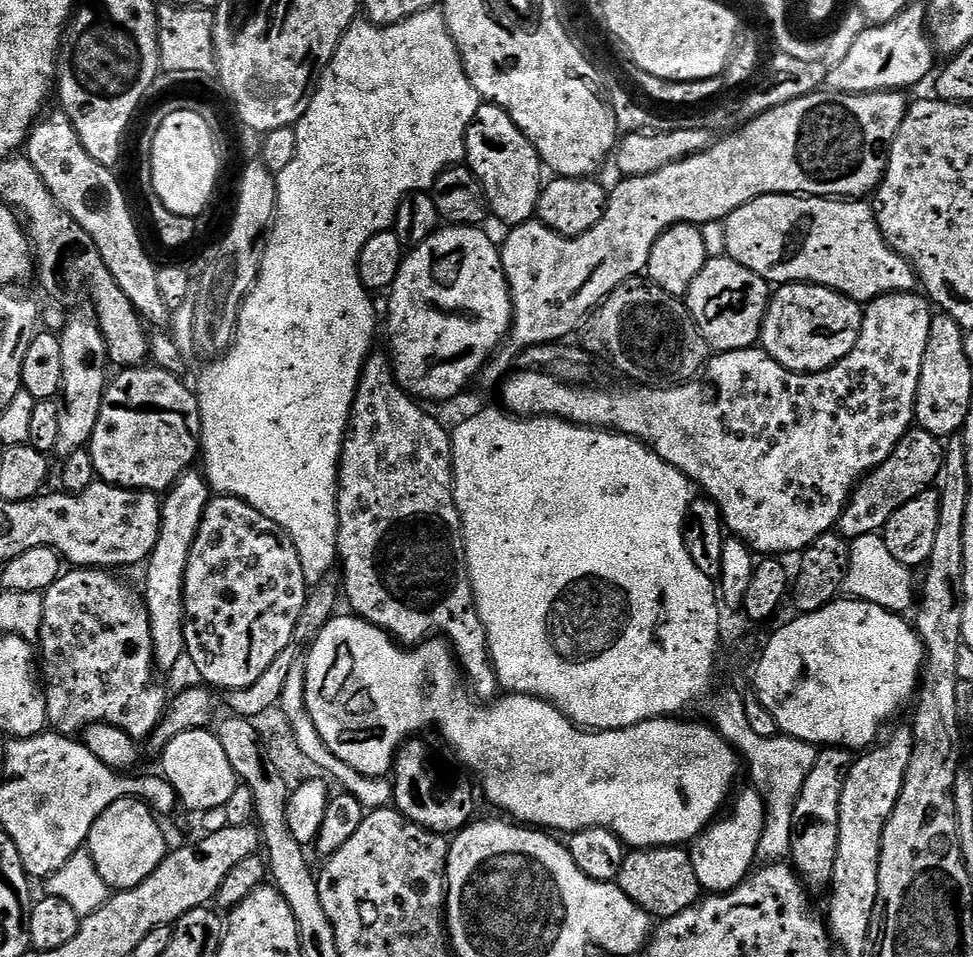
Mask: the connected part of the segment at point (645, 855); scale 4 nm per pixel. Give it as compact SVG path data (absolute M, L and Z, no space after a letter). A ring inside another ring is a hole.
M684 846L637 848L629 851L622 862L622 870L618 870L618 878L614 882L626 894L626 898L633 900L638 907L646 910L648 915L653 918L667 918L682 914L686 909L693 908L702 896L702 886L698 882L698 874L694 874L691 851Z

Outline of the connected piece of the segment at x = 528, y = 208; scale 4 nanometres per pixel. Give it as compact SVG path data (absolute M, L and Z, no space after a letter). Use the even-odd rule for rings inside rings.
M481 103L467 130L464 160L478 178L493 217L502 220L509 228L527 224L535 217L544 185L543 161L508 112L496 104Z

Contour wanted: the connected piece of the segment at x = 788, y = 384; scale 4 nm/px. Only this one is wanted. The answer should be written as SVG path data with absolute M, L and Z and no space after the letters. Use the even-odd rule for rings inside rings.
M891 292L879 296L876 300L867 301L864 308L862 334L858 334L858 342L846 358L842 358L834 366L821 372L791 372L786 370L774 358L765 354L763 348L753 346L742 350L730 350L713 355L709 359L703 373L686 384L677 384L675 388L658 388L655 386L632 386L636 388L591 388L588 382L569 382L551 372L543 370L513 371L499 385L500 400L503 411L517 418L535 418L537 416L555 416L557 420L565 420L571 424L580 424L583 428L599 428L619 432L622 436L633 436L641 444L651 448L658 458L662 458L670 466L674 466L688 477L689 481L701 484L705 488L707 499L714 501L720 508L727 531L739 538L752 549L753 553L763 554L768 558L784 558L787 552L803 553L822 534L833 531L852 491L868 473L886 458L898 446L898 442L913 427L916 415L916 395L918 394L918 374L922 374L922 358L926 355L926 338L930 338L930 326L934 315L933 305L927 295L911 292Z

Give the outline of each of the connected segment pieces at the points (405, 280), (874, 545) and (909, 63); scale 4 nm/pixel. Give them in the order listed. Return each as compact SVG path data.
M444 226L437 230L433 236L426 238L426 242L419 244L405 255L402 266L398 270L398 278L392 284L387 293L388 299L388 344L392 371L396 374L396 381L402 391L417 401L424 400L452 400L471 380L479 377L484 365L492 359L494 353L503 345L507 335L512 331L512 295L508 289L508 279L504 273L504 267L500 261L500 248L496 247L489 238L486 238L483 227L458 228Z
M881 533L862 534L862 538L850 544L848 573L844 579L843 591L851 599L874 602L874 606L882 606L891 612L908 614L913 611L918 596L918 580L912 576L915 576L913 569L907 568L890 554Z
M915 2L909 3L902 14L885 24L874 24L862 30L848 51L846 58L838 65L829 67L826 83L829 92L894 92L909 90L915 84L931 77L932 63L938 60L934 41L926 27L926 8Z

